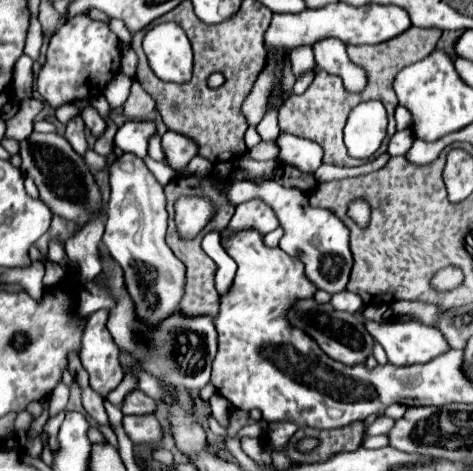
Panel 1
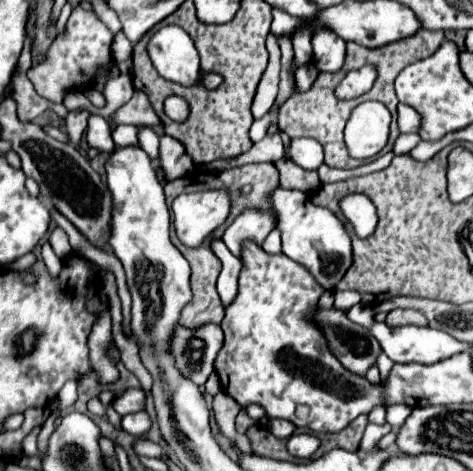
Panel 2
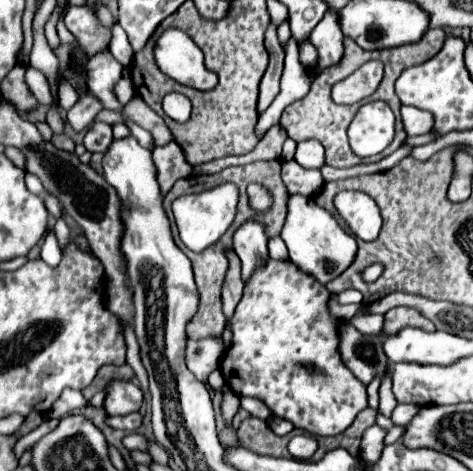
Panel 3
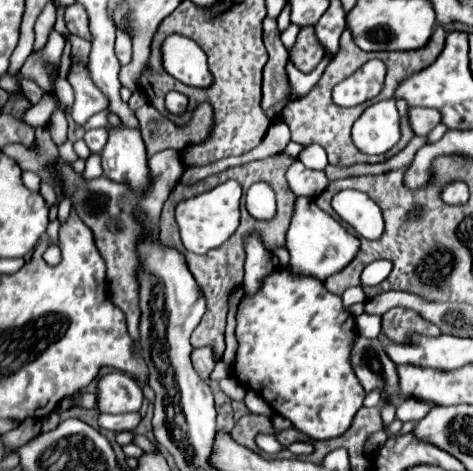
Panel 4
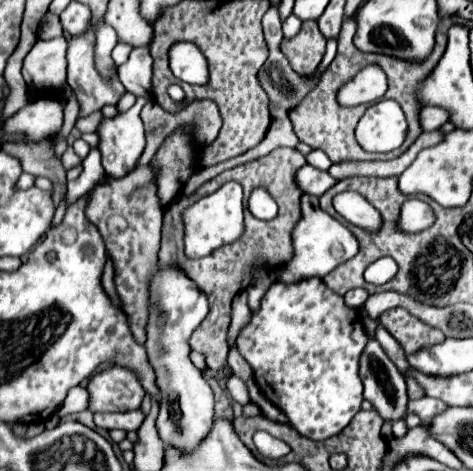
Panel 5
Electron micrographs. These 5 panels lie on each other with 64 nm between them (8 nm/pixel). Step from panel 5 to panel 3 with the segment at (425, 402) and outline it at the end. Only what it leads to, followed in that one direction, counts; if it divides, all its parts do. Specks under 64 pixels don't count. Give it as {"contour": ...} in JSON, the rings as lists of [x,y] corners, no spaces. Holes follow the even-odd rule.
{"contour":[[[398,404],[398,406],[394,408],[390,420],[392,420],[396,426],[406,426],[406,424],[412,420],[412,416],[416,416],[416,412],[420,412],[420,406],[418,406],[418,404]]]}

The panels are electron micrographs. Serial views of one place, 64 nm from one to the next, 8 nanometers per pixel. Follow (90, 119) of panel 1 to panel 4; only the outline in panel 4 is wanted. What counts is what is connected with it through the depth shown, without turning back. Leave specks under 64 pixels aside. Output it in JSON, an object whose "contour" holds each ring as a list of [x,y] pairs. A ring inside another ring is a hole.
{"contour":[[[98,128],[98,130],[88,130],[84,134],[84,142],[88,144],[88,148],[92,152],[102,152],[104,144],[106,144],[106,128]]]}

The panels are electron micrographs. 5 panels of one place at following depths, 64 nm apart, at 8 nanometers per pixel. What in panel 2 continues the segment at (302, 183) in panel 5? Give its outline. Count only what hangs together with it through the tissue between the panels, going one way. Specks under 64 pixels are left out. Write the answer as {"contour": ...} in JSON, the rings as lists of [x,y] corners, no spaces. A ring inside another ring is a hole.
{"contour":[[[288,158],[278,160],[276,168],[280,172],[280,186],[282,188],[300,190],[304,194],[314,194],[322,184],[316,170],[304,170],[298,164],[292,164],[292,160],[288,160]]]}

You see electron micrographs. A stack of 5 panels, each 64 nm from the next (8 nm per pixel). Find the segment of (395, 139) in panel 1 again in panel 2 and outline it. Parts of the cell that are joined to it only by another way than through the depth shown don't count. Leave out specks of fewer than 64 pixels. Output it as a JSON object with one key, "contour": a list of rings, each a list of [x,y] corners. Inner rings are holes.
{"contour":[[[402,134],[402,136],[398,136],[398,140],[394,144],[394,152],[396,154],[408,154],[420,140],[422,140],[420,134]]]}

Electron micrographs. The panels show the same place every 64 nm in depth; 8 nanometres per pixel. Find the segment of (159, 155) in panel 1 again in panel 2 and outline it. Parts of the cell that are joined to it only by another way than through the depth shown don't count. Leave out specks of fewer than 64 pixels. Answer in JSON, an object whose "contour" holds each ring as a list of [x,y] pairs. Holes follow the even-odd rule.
{"contour":[[[140,128],[138,130],[138,142],[140,142],[140,148],[152,158],[156,160],[158,158],[158,134],[152,130],[152,128]]]}

